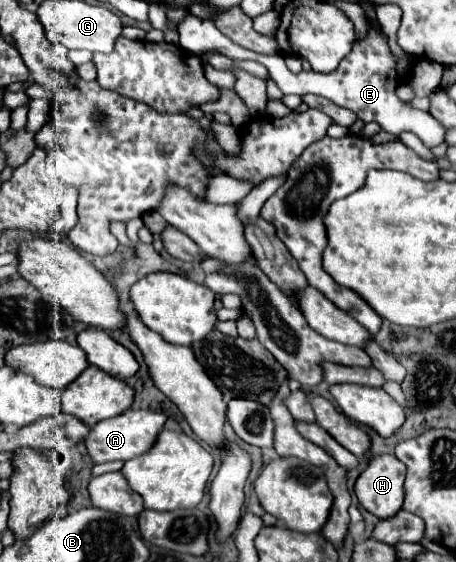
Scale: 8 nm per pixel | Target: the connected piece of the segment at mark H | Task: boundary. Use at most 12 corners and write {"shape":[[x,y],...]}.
{"shape":[[377,455],[355,483],[379,519],[403,507],[405,465]]}

